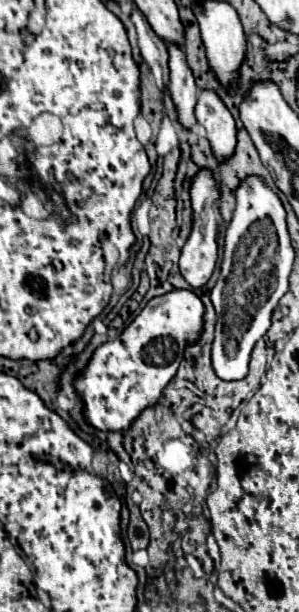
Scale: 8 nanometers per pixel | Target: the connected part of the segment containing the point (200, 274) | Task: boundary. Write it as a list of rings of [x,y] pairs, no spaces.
[[[200,171],[200,175],[196,175],[196,179],[192,181],[192,209],[194,209],[194,227],[192,227],[192,235],[186,241],[186,245],[182,247],[182,255],[180,255],[180,273],[182,277],[188,281],[188,285],[192,289],[198,289],[202,285],[208,283],[208,279],[212,277],[214,265],[216,265],[216,255],[218,255],[218,245],[216,245],[216,231],[218,231],[218,209],[216,209],[216,201],[218,201],[218,183],[216,179],[212,179],[212,175],[208,175],[208,171]]]

